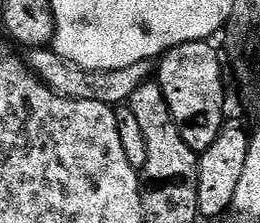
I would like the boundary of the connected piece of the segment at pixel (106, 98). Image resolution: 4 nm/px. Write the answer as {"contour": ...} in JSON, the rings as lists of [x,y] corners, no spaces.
{"contour":[[[51,47],[31,49],[24,58],[28,68],[36,74],[36,77],[45,85],[49,85],[58,95],[69,97],[72,101],[97,101],[113,107],[123,106],[130,99],[130,95],[138,91],[138,87],[142,87],[154,77],[154,65],[150,61],[132,63],[130,67],[122,67],[118,71],[92,73],[88,69],[80,69],[74,63],[62,59]]]}

